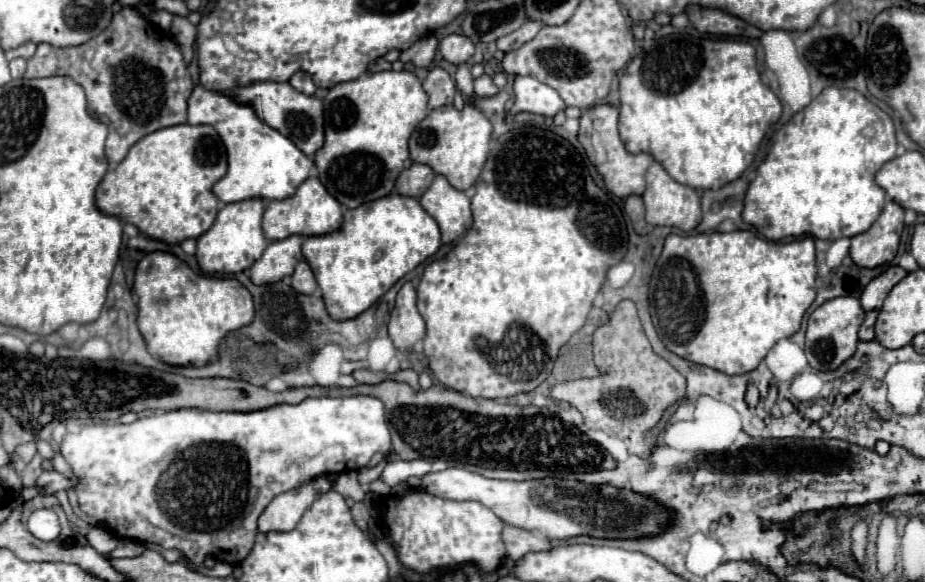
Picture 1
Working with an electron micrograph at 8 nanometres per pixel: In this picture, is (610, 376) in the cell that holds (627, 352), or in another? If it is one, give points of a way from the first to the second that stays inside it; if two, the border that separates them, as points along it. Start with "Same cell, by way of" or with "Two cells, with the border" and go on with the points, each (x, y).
Same cell, by way of (621, 368)

